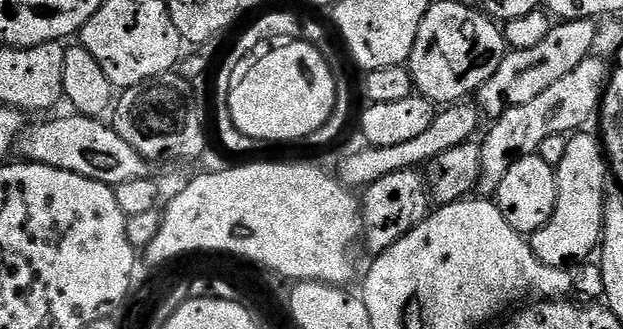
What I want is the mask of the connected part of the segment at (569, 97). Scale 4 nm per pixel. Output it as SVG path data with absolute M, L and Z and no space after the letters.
M590 55L570 75L558 79L542 95L530 99L530 103L513 105L503 113L501 117L495 118L492 130L485 135L480 145L480 179L478 182L481 194L495 194L496 188L506 179L506 171L513 161L539 154L542 143L549 135L575 134L583 130L588 120L597 116L601 100L606 88L606 69L596 58Z

